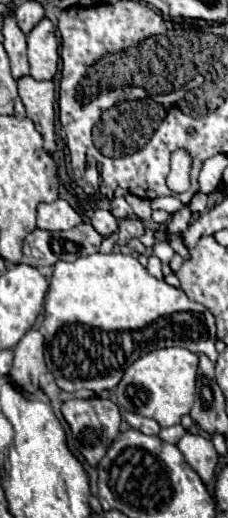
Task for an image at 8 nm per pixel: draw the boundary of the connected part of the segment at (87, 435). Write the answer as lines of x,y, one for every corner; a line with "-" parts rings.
72,398
62,404
62,416
72,430
72,440
76,444
78,452
84,456
84,460
92,468
96,468
98,462
104,458
106,448
120,434
120,420
122,418
120,418
118,406
112,400
104,400
104,398
88,398
88,400

